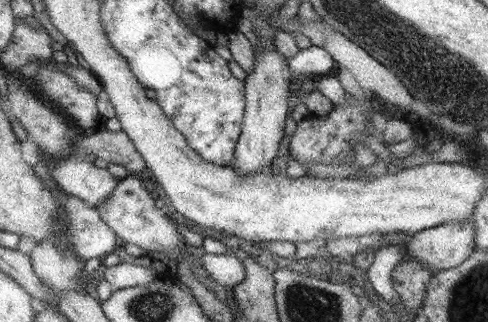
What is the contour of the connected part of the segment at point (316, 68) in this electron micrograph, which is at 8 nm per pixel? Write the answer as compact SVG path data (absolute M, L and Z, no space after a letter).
M311 46L301 49L295 56L286 60L287 68L297 74L313 73L316 75L327 75L333 68L334 58L320 46Z

